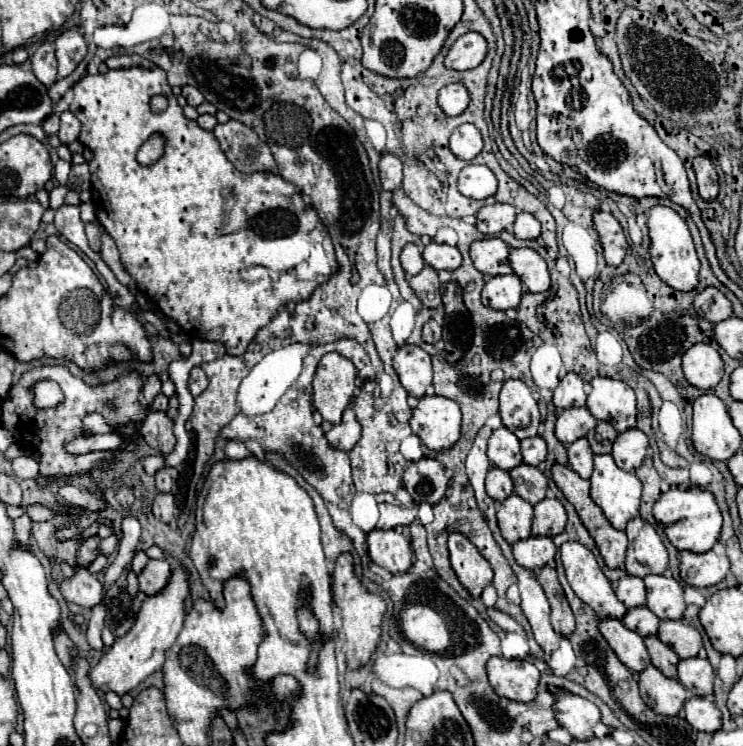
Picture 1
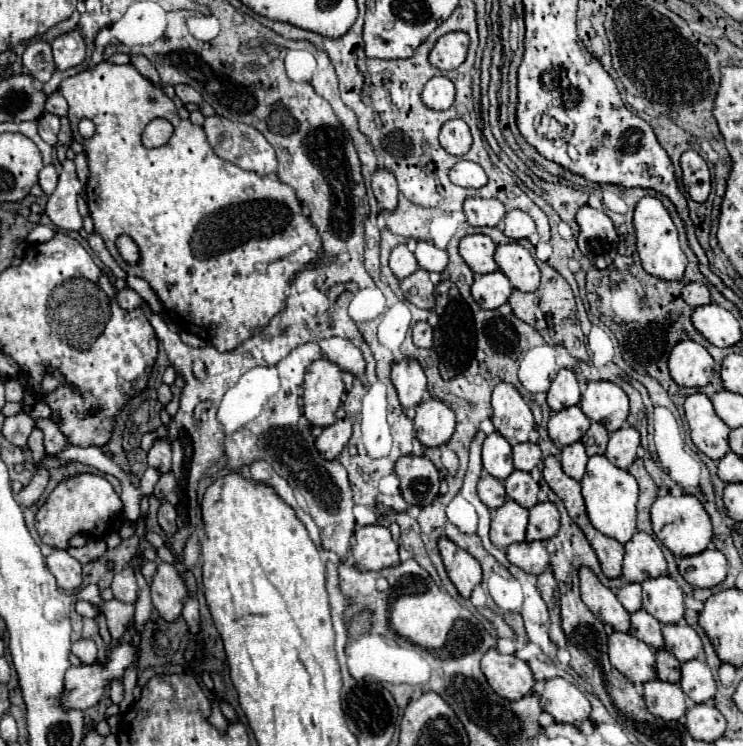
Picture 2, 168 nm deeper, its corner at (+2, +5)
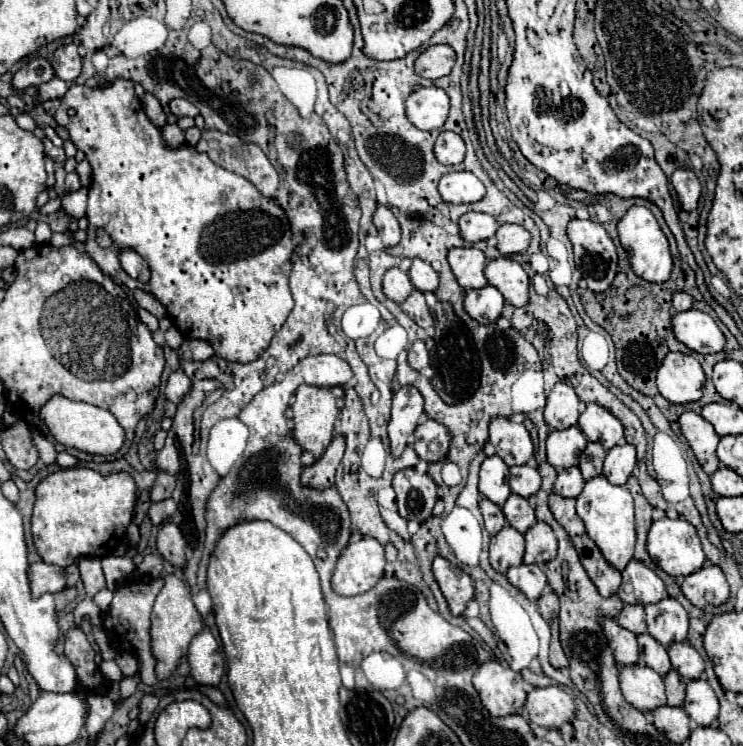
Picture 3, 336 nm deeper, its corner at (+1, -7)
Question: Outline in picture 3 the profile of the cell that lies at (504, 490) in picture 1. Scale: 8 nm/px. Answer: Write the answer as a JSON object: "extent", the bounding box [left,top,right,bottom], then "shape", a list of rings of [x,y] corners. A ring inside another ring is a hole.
{"extent":[479,498,505,536],"shape":[[[483,498],[479,502],[479,508],[481,508],[481,514],[483,514],[483,520],[485,520],[485,528],[491,536],[495,536],[503,526],[505,526],[505,516],[503,516],[503,510],[493,504],[491,500]]]}

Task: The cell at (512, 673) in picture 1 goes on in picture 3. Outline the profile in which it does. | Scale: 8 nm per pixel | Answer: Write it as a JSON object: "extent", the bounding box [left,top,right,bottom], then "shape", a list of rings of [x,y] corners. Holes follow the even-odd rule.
{"extent":[473,660,525,716],"shape":[[[497,660],[479,664],[473,674],[473,686],[491,716],[517,714],[525,704],[525,682],[521,674]]]}

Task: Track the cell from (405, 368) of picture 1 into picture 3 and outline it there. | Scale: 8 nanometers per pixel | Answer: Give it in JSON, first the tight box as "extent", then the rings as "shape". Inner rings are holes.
{"extent":[387,386,423,458],"shape":[[[405,386],[393,394],[393,410],[387,424],[389,450],[393,458],[399,458],[405,446],[413,440],[413,432],[423,414],[423,396],[415,386]]]}

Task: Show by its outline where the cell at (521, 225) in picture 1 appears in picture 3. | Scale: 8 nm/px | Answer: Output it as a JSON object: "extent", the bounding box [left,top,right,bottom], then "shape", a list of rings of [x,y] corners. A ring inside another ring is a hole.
{"extent":[497,224,531,256],"shape":[[[501,224],[497,234],[497,250],[503,254],[503,256],[509,256],[509,254],[521,254],[527,250],[529,246],[529,240],[531,240],[531,234],[519,226],[519,224]]]}

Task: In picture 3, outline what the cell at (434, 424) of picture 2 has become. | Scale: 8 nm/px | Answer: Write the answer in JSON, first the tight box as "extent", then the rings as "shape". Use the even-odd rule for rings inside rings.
{"extent":[413,420,451,462],"shape":[[[427,420],[425,424],[417,426],[413,448],[419,458],[427,462],[441,462],[451,448],[451,434],[447,432],[447,426]]]}

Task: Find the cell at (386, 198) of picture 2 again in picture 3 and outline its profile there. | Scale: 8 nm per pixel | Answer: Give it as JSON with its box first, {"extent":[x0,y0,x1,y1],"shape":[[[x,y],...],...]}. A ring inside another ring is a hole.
{"extent":[375,206,401,248],"shape":[[[379,206],[375,212],[375,226],[379,230],[379,236],[383,240],[383,248],[393,248],[395,244],[399,244],[401,238],[401,228],[397,218],[393,216],[393,212],[387,206]]]}

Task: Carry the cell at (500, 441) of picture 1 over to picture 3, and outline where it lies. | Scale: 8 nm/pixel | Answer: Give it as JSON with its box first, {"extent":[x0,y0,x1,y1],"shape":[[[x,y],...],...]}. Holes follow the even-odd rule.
{"extent":[479,456,511,506],"shape":[[[499,456],[485,458],[485,462],[481,464],[481,472],[479,472],[481,496],[491,500],[493,504],[503,506],[511,494],[509,484],[507,484],[507,472],[509,472],[509,468],[505,466],[505,462]]]}

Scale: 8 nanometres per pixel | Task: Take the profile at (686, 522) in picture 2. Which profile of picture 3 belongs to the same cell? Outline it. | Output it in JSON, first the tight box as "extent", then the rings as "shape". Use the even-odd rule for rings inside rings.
{"extent":[647,518,705,576],"shape":[[[683,518],[653,522],[647,536],[647,552],[669,576],[689,576],[705,562],[699,536]]]}

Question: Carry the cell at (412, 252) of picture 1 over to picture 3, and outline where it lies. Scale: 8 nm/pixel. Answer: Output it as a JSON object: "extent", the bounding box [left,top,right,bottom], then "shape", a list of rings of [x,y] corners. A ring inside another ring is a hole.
{"extent":[383,268,413,304],"shape":[[[391,268],[391,270],[385,272],[385,276],[383,276],[383,294],[389,300],[395,300],[397,304],[401,304],[411,292],[413,292],[413,284],[411,284],[407,272],[401,272],[399,268]]]}

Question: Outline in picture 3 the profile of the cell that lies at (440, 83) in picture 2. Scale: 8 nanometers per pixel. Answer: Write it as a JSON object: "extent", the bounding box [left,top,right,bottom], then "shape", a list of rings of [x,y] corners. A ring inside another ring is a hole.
{"extent":[405,86,449,130],"shape":[[[437,86],[417,88],[405,100],[407,118],[419,130],[439,130],[449,114],[449,96]]]}

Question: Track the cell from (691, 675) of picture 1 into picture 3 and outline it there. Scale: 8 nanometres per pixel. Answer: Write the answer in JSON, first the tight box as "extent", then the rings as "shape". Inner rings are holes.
{"extent":[683,678,719,726],"shape":[[[705,678],[687,682],[687,696],[683,704],[685,712],[697,726],[711,726],[719,714],[719,702]]]}

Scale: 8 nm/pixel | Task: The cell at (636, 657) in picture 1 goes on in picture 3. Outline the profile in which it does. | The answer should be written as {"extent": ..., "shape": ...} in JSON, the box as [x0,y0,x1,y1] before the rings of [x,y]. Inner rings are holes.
{"extent":[619,664,667,714],"shape":[[[645,664],[621,666],[619,682],[625,700],[643,714],[667,704],[663,678]]]}

